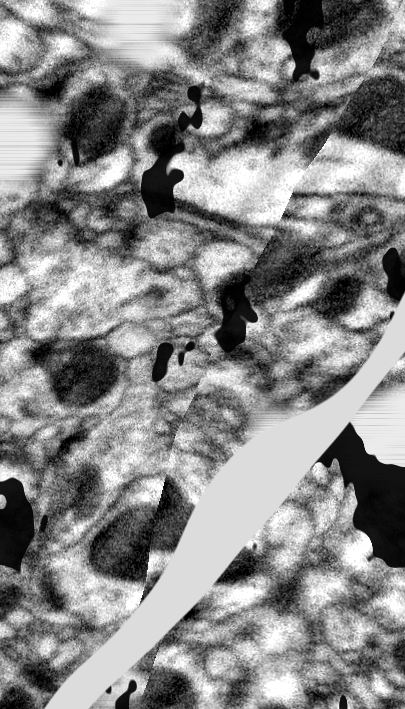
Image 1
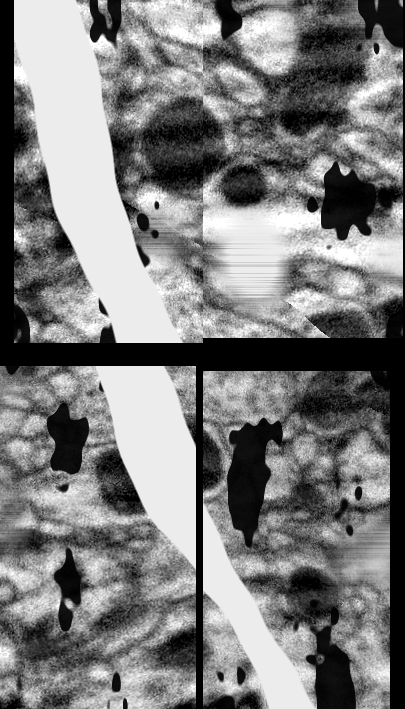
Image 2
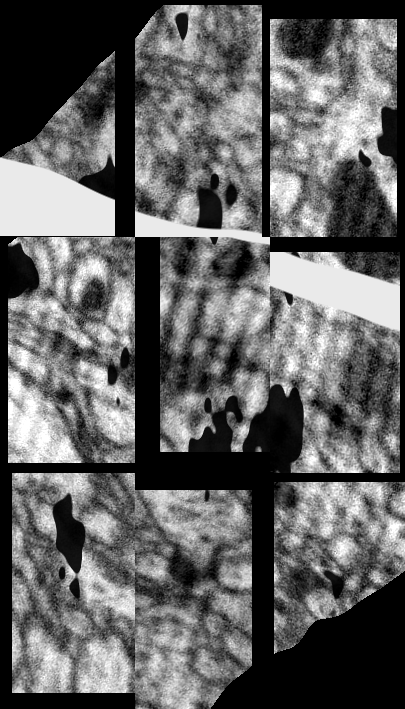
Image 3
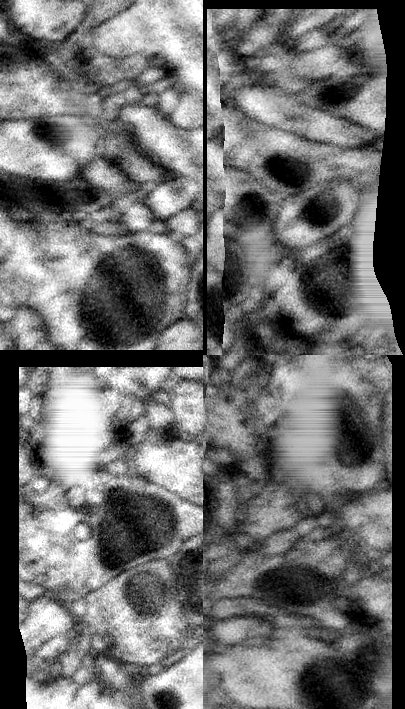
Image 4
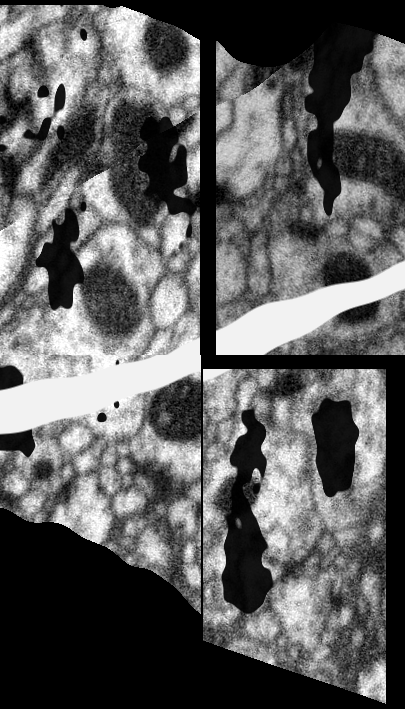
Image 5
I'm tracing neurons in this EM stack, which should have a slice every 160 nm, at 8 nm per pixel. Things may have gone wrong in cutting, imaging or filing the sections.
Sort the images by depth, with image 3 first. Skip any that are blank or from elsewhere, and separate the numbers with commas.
3, 1, 2, 5, 4

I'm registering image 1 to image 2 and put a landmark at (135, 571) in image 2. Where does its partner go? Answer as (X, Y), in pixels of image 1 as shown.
(89, 461)

